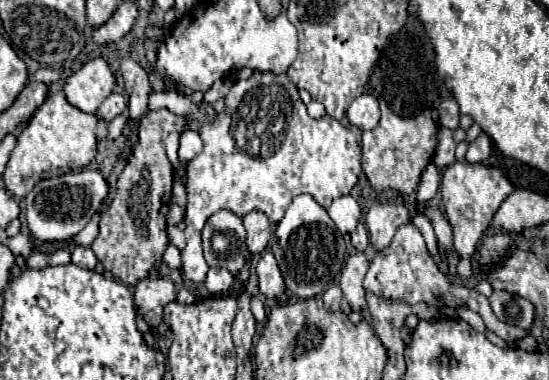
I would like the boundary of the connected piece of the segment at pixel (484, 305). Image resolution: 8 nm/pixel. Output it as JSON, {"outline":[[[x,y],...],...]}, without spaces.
{"outline":[[[400,226],[400,230],[396,232],[392,244],[384,250],[384,252],[378,252],[374,262],[370,264],[370,270],[364,278],[364,290],[366,292],[372,292],[380,298],[386,298],[386,300],[402,300],[406,304],[418,304],[418,302],[426,302],[426,304],[434,304],[434,306],[460,306],[460,304],[468,304],[470,310],[478,312],[486,324],[486,328],[494,334],[498,334],[500,338],[504,338],[510,346],[516,346],[518,340],[522,340],[524,336],[528,336],[530,332],[524,330],[524,328],[518,328],[518,326],[508,326],[504,322],[500,322],[490,304],[488,304],[488,298],[472,288],[466,288],[466,286],[458,286],[458,284],[448,284],[446,276],[438,270],[438,266],[434,264],[428,248],[426,248],[426,242],[420,234],[420,230],[416,226]]]}

